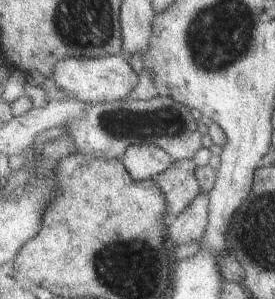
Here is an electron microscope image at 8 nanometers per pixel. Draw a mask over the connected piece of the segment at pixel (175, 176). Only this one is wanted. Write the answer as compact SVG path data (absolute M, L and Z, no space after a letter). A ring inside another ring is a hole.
M194 159L179 160L166 172L155 176L156 184L160 184L164 196L168 196L168 224L182 215L202 195L195 174L198 167Z

